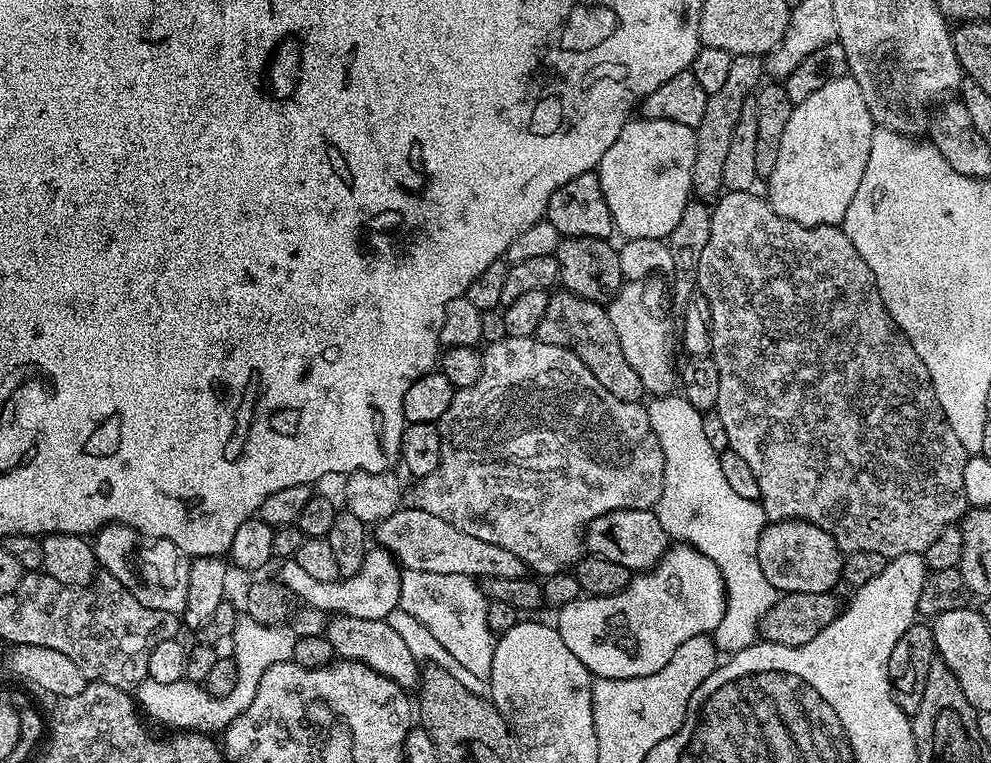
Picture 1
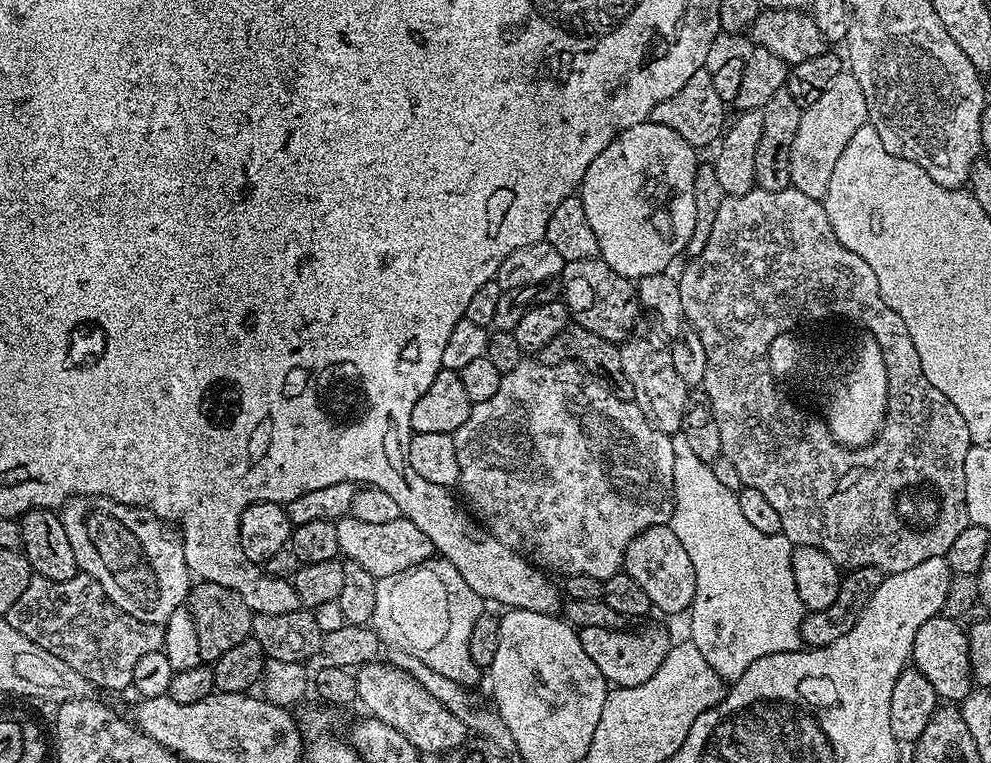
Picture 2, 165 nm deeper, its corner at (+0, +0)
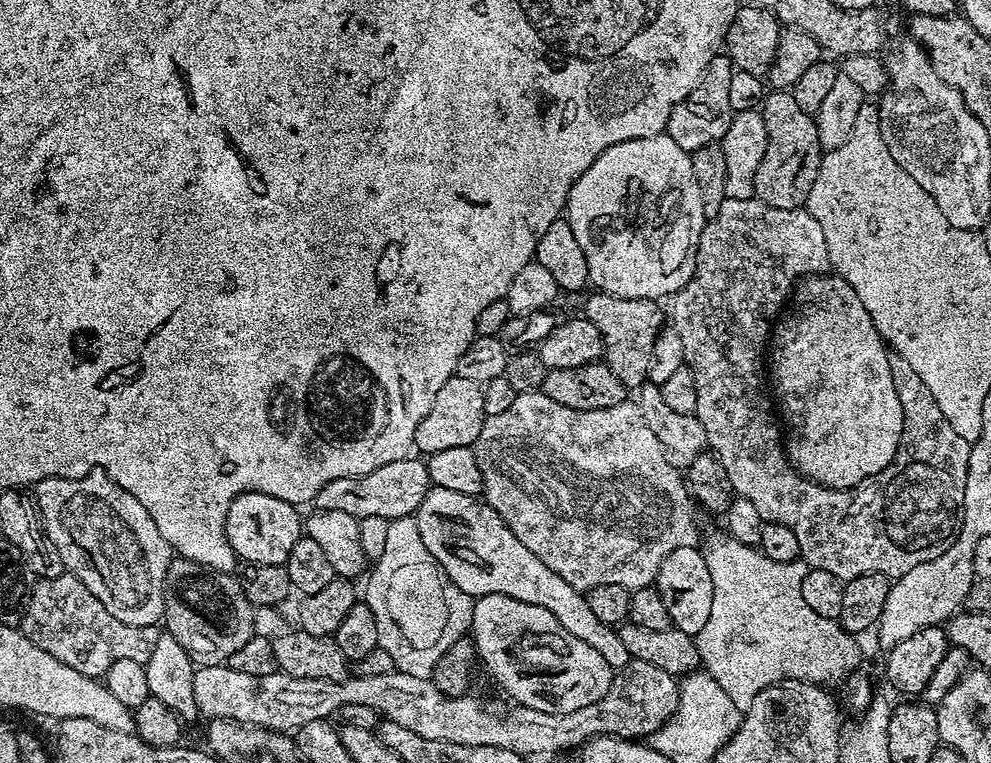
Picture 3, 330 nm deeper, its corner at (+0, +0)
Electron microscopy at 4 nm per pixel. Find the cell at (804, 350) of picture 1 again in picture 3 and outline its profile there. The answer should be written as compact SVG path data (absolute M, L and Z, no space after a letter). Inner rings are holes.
M755 198L724 200L718 214L714 214L714 218L707 221L702 230L700 241L696 247L694 274L690 278L690 282L686 282L686 286L671 297L670 326L674 330L678 330L678 338L682 338L684 363L694 374L694 390L698 390L698 406L694 415L702 422L702 430L706 430L708 448L712 455L718 458L718 462L722 462L722 470L726 470L726 478L730 482L733 493L747 498L758 509L761 521L769 524L781 524L794 530L794 538L798 538L798 546L800 547L800 559L809 568L826 570L826 574L834 574L834 578L838 578L842 582L853 580L862 574L874 574L875 572L880 572L889 578L895 578L906 574L906 570L914 570L914 566L918 566L922 562L930 562L934 558L938 558L938 554L945 552L955 542L956 536L960 532L960 522L964 510L966 470L970 466L972 446L966 442L966 438L961 438L954 431L954 426L950 426L950 422L946 422L946 414L942 414L942 410L938 410L938 402L934 402L934 394L930 394L930 390L926 390L926 382L922 382L922 378L918 378L918 374L914 374L910 362L906 362L906 358L892 354L889 355L888 361L890 362L890 370L894 374L894 386L898 390L898 402L902 402L902 418L904 419L902 438L896 451L896 457L892 459L892 464L886 466L886 470L882 470L877 476L866 478L852 488L828 488L825 484L816 484L812 480L805 480L793 471L786 459L782 428L774 415L774 404L770 399L769 389L766 387L766 345L770 340L770 322L775 321L781 315L782 309L789 303L799 281L803 280L805 276L819 276L827 273L829 268L826 238L822 235L822 226L818 226L814 214L810 214L807 207L778 210L778 206L766 206L761 200Z

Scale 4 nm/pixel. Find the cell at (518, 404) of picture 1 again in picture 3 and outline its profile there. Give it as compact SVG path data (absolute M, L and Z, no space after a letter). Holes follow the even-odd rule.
M517 392L514 403L503 414L494 414L485 419L482 434L478 434L472 445L482 470L482 493L487 507L492 508L510 526L514 538L539 558L545 566L550 566L554 574L579 592L587 593L594 586L626 586L629 590L651 588L656 583L656 575L664 559L689 539L688 531L692 528L692 508L694 501L688 491L688 485L681 469L670 466L666 462L666 454L662 454L662 445L654 438L654 430L646 426L646 418L642 414L639 403L631 399L622 401L618 406L606 406L606 410L570 410L570 406L562 406L554 402L554 398L546 398L544 392Z

